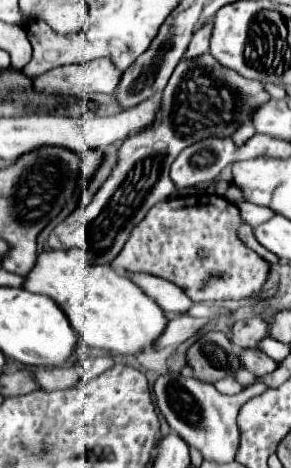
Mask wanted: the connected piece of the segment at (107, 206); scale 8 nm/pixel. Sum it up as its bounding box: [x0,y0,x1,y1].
[50,52,270,266]

